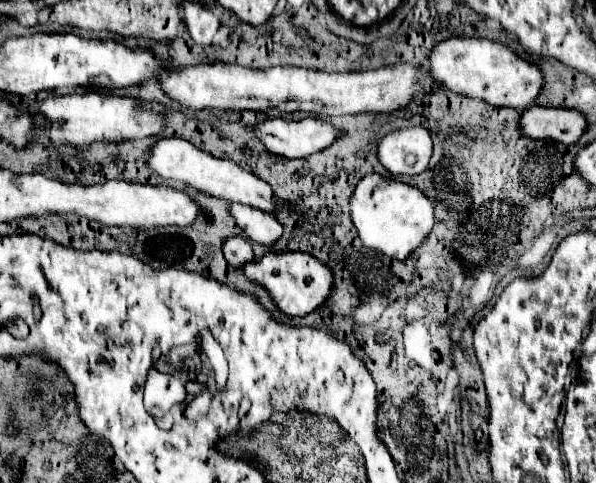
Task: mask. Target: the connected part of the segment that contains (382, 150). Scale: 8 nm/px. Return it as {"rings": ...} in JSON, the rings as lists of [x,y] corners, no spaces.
{"rings":[[[402,128],[384,136],[378,144],[380,164],[396,176],[414,176],[426,170],[432,156],[432,138],[426,128]]]}

